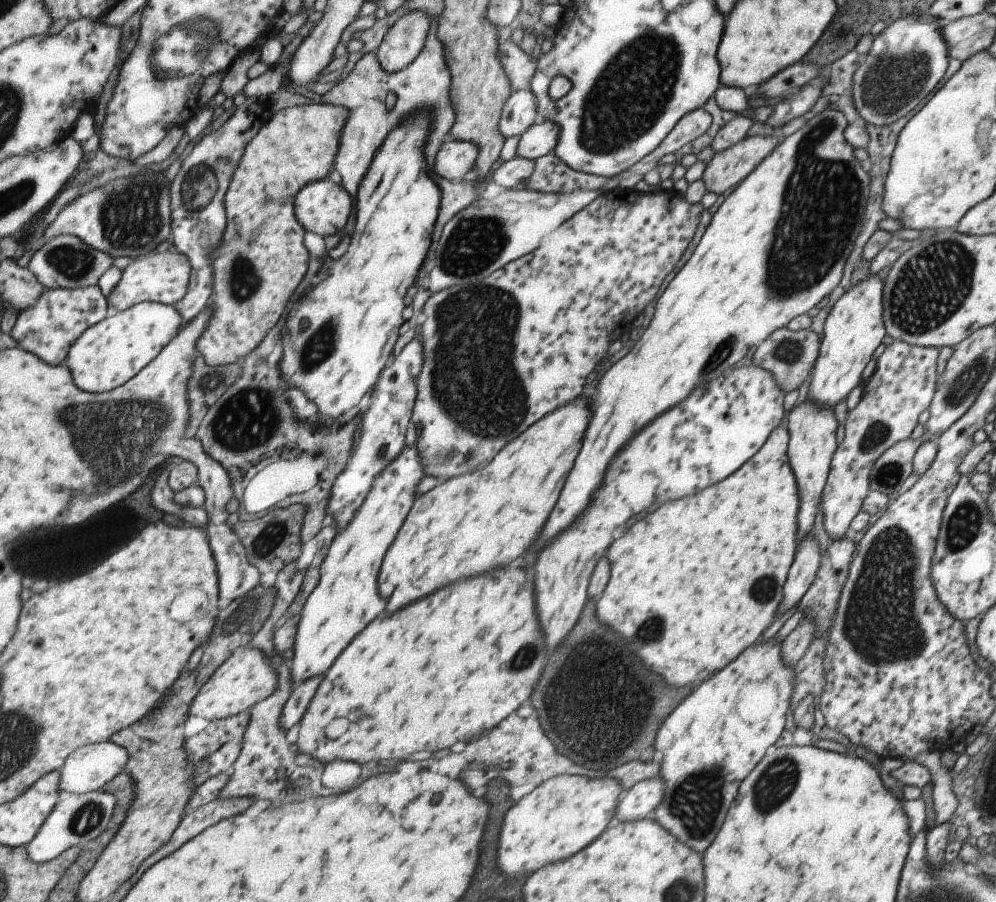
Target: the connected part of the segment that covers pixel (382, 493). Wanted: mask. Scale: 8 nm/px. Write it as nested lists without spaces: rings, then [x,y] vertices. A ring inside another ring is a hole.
[[[406,444],[402,448],[402,452],[390,464],[386,464],[386,468],[376,476],[366,500],[362,502],[362,506],[358,508],[358,512],[354,514],[354,518],[350,520],[348,526],[344,530],[338,531],[320,567],[318,586],[308,596],[304,608],[299,612],[296,640],[294,640],[292,650],[288,653],[292,662],[290,678],[295,684],[325,674],[341,655],[341,652],[354,640],[354,637],[358,636],[376,617],[383,615],[388,602],[378,592],[380,566],[384,562],[384,556],[386,556],[390,544],[394,544],[394,538],[398,536],[410,508],[416,502],[418,482],[426,476],[416,444],[412,446]]]

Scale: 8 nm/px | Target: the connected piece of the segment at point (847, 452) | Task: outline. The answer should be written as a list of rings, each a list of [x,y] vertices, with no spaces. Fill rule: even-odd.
[[[894,341],[877,360],[877,366],[857,406],[847,414],[844,438],[832,462],[826,486],[822,493],[822,524],[832,540],[842,540],[862,502],[870,494],[870,476],[878,458],[894,444],[910,439],[918,425],[919,415],[928,410],[938,380],[937,364],[940,349],[912,346]]]

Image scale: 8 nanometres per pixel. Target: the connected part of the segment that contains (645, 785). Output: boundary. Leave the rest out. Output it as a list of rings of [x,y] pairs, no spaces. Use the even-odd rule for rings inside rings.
[[[660,774],[638,782],[626,790],[626,796],[620,800],[614,817],[622,822],[649,817],[658,808],[658,804],[662,802],[664,790],[666,790],[666,784],[660,778]]]

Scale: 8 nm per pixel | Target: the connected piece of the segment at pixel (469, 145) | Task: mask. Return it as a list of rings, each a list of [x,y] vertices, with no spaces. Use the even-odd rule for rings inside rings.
[[[447,138],[438,150],[438,154],[431,158],[431,168],[434,173],[450,181],[461,181],[464,176],[474,167],[474,162],[478,158],[478,146],[472,141],[454,140]]]

